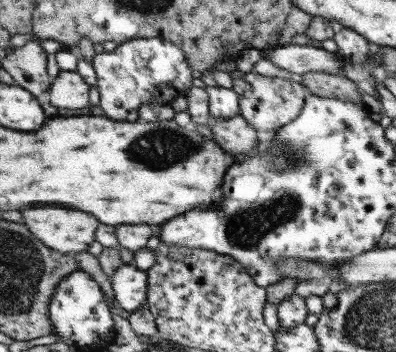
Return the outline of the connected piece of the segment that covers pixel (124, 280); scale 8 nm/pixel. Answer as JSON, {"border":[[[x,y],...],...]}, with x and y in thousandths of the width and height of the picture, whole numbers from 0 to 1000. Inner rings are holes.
{"border":[[[316,750],[283,781],[278,795],[293,858],[311,884],[328,892],[346,878],[361,878],[366,866],[376,869],[376,801],[369,770]]]}

